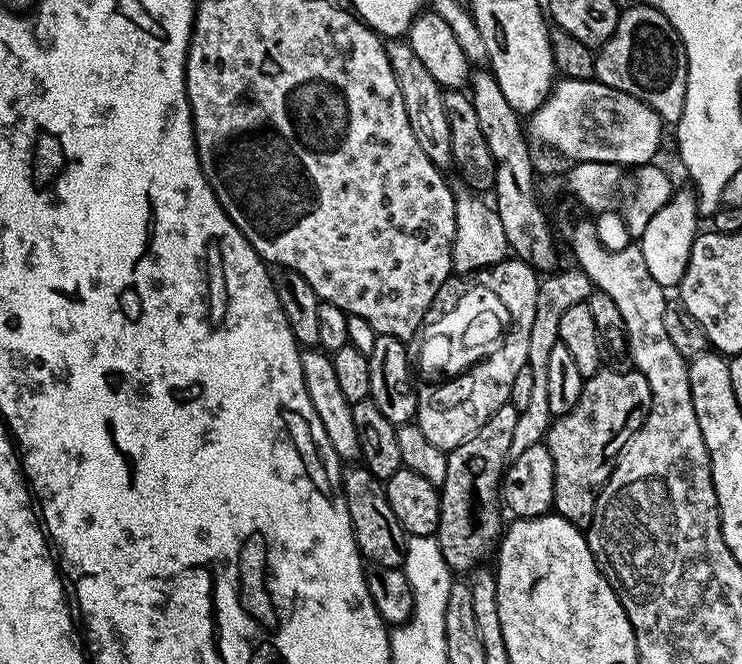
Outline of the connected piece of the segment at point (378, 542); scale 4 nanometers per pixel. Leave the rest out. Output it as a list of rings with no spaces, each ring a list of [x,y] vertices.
[[[348,466],[343,469],[340,487],[350,510],[350,522],[361,557],[369,565],[378,568],[403,568],[408,536],[398,523],[394,510],[390,510],[381,480],[374,478],[374,474],[363,466]]]

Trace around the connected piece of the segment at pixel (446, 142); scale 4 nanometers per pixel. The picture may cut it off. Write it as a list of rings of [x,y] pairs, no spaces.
[[[392,38],[385,43],[386,58],[390,58],[390,70],[398,78],[398,90],[402,90],[402,102],[406,102],[406,118],[410,118],[410,130],[414,130],[414,139],[426,158],[434,162],[434,166],[441,170],[453,167],[452,147],[450,146],[450,122],[446,118],[446,106],[444,105],[445,89],[440,87],[434,78],[430,78],[430,70],[422,66],[418,54],[408,44],[407,39]]]

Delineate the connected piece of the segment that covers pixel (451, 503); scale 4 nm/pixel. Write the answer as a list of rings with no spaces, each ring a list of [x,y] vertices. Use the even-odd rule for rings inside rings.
[[[512,403],[498,406],[490,418],[477,432],[466,442],[462,442],[448,452],[448,465],[446,466],[446,482],[439,485],[440,490],[440,531],[438,539],[442,558],[452,568],[453,573],[465,574],[481,567],[484,559],[491,557],[497,551],[502,535],[502,523],[500,524],[500,508],[502,510],[501,481],[504,478],[506,465],[509,463],[510,442],[514,442],[514,426],[518,426],[520,409]]]

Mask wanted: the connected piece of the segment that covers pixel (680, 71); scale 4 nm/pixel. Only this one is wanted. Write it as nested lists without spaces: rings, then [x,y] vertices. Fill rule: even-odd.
[[[642,2],[621,11],[614,34],[596,52],[595,79],[650,105],[668,126],[676,125],[682,118],[687,73],[688,59],[680,35],[670,26],[666,14]]]

